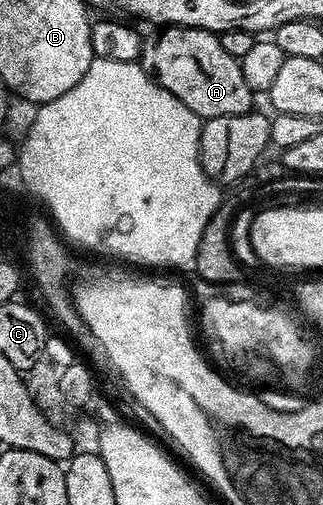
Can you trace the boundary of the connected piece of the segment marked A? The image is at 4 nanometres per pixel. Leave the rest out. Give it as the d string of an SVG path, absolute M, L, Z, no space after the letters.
M184 25L167 27L160 33L163 34L156 39L155 46L149 49L149 69L159 86L181 99L200 119L252 112L253 90L245 83L238 60L225 52L216 34Z

